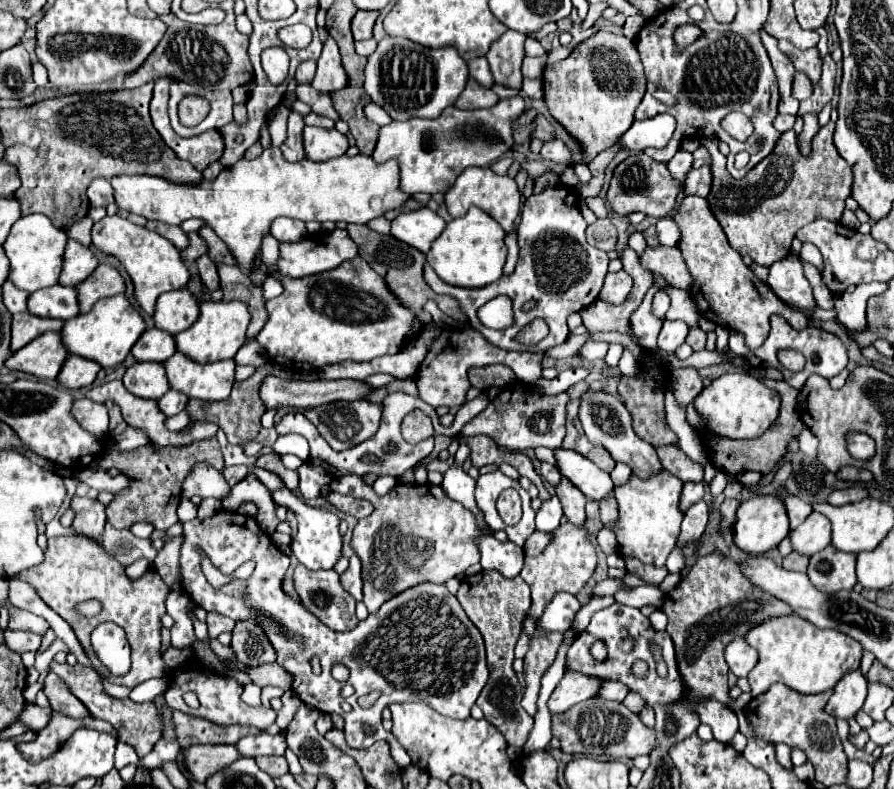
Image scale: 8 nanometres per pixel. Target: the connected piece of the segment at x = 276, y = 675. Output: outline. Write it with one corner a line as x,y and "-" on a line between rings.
245,664
245,674
257,684
257,686
277,686
281,690
291,688
291,676
277,664
257,664
257,666
247,666

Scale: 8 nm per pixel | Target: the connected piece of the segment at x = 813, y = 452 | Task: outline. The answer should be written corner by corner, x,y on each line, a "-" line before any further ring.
807,428
799,434
797,440
799,440
799,450
801,450
803,454
807,454
809,458
815,458
815,456
817,456
817,438
811,436

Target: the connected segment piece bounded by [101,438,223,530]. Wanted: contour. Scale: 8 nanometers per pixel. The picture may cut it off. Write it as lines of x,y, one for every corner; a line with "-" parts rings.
211,438
209,442
195,442
191,446
183,448
159,448
153,450
151,446
141,446
131,452
109,452
101,458
103,466
121,466
121,472
133,478
133,484
115,494
113,500
107,506
107,522
115,528
125,526
129,528
133,522
149,522
157,530
167,530
177,522
177,506
181,500
181,484
185,476
199,464
207,462
217,470
223,470
223,454
219,450
217,438

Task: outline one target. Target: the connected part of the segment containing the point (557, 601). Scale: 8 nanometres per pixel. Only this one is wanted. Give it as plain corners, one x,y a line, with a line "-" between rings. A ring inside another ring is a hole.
557,592
545,606
545,612
537,622
537,628
541,632
565,632
571,626
579,608
581,604
573,594

